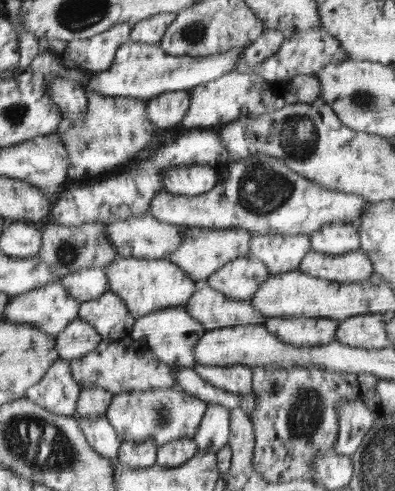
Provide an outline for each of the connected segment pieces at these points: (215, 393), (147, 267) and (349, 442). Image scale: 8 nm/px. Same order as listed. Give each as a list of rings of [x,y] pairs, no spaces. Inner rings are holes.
[[[174,368],[174,376],[176,376],[180,390],[202,399],[207,404],[214,403],[229,409],[241,408],[249,416],[257,405],[257,398],[253,392],[247,395],[237,395],[212,386],[200,378],[193,368]]]
[[[116,257],[104,271],[109,291],[114,292],[126,304],[135,320],[155,311],[186,306],[186,301],[196,293],[199,286],[168,258],[153,260]]]
[[[363,398],[347,401],[342,399],[336,406],[338,434],[334,451],[351,456],[361,446],[362,439],[375,421],[375,414],[366,406]]]

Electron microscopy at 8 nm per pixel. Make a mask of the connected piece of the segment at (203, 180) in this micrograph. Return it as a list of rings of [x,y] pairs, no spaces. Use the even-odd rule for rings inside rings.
[[[178,165],[163,172],[163,188],[174,195],[198,196],[212,190],[218,173],[210,165]]]

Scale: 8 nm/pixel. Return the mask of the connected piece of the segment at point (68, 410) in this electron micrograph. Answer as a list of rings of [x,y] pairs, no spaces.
[[[58,358],[44,377],[25,394],[38,406],[60,416],[76,416],[81,386],[74,382],[68,361]]]

